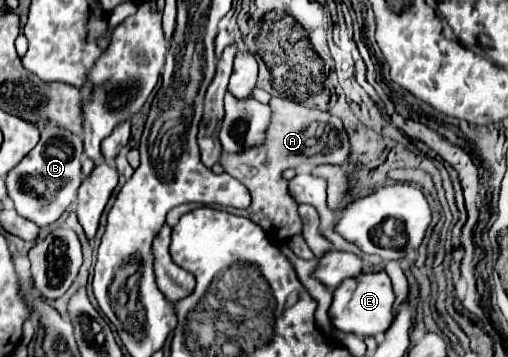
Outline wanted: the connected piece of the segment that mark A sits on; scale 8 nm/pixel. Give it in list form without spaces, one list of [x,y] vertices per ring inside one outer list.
[[[271,97],[271,123],[267,131],[267,139],[261,147],[251,147],[249,151],[239,153],[221,153],[221,167],[235,179],[239,179],[251,193],[251,205],[247,209],[229,209],[231,213],[239,213],[249,217],[253,223],[263,227],[269,239],[277,245],[283,245],[289,237],[301,233],[301,219],[297,215],[297,203],[291,199],[288,181],[281,177],[283,169],[297,165],[343,165],[349,155],[349,139],[343,129],[341,119],[329,115],[327,111],[309,109],[285,97]]]

